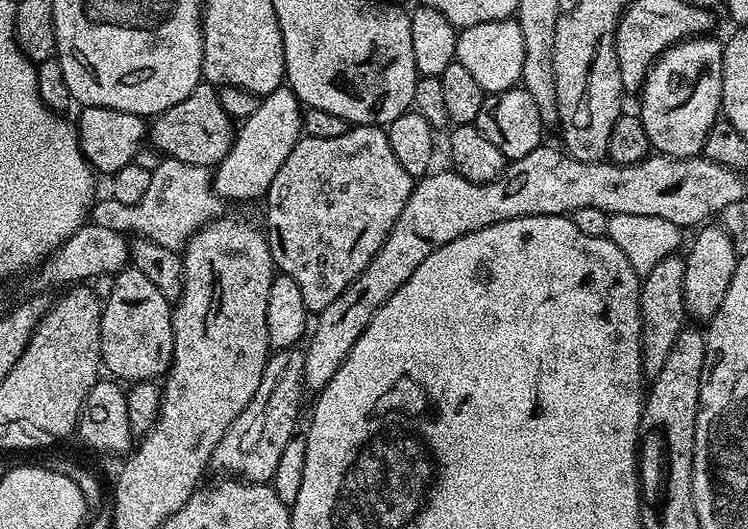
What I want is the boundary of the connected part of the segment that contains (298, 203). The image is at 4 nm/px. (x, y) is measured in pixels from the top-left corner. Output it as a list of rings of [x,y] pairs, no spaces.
[[[374,124],[349,127],[348,132],[339,135],[338,138],[318,138],[305,135],[294,146],[294,150],[290,150],[286,162],[282,162],[282,170],[278,170],[278,174],[274,174],[274,182],[270,182],[266,193],[266,201],[268,200],[266,235],[273,262],[283,275],[294,278],[294,282],[298,282],[298,290],[302,290],[302,302],[306,302],[309,313],[319,314],[322,310],[326,310],[326,306],[330,306],[330,302],[334,302],[334,298],[338,298],[338,294],[342,294],[342,290],[346,290],[346,286],[350,286],[350,282],[354,282],[354,278],[358,278],[358,274],[362,274],[362,270],[366,270],[366,266],[372,261],[374,254],[378,254],[378,250],[386,242],[398,214],[402,214],[413,187],[414,178],[402,168],[398,158],[395,157],[388,141],[387,131]]]

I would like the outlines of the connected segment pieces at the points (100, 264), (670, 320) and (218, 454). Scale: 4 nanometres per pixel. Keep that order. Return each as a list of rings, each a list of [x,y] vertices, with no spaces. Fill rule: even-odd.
[[[91,222],[84,223],[66,242],[62,242],[48,255],[47,260],[39,265],[35,273],[36,284],[40,288],[60,288],[76,286],[81,282],[92,282],[95,276],[115,277],[116,273],[130,264],[130,240],[118,230],[109,230],[107,226],[98,226]]]
[[[680,254],[662,258],[662,262],[658,262],[658,266],[654,266],[654,270],[643,273],[640,286],[640,317],[644,329],[640,335],[640,357],[644,363],[645,377],[651,378],[660,373],[678,334],[686,327],[685,278],[684,256]]]
[[[299,347],[281,348],[273,351],[264,367],[262,382],[254,390],[254,398],[234,418],[234,422],[222,434],[222,442],[212,455],[211,467],[232,478],[239,478],[254,484],[267,484],[278,470],[278,461],[286,442],[297,435],[296,419],[300,416],[300,403],[306,394],[305,353]]]

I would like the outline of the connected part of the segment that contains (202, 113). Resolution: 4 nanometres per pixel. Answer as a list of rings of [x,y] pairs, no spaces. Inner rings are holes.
[[[201,82],[192,91],[190,98],[182,98],[182,102],[178,102],[178,106],[170,106],[168,112],[155,117],[150,124],[150,144],[153,144],[158,151],[164,152],[160,154],[178,162],[190,162],[194,166],[202,166],[207,169],[220,164],[222,158],[226,158],[233,139],[234,121],[232,117],[226,114],[226,110],[222,110],[222,102],[217,89],[207,82]]]

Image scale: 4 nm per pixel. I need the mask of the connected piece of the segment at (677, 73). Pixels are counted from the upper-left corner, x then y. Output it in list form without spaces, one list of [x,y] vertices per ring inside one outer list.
[[[705,34],[667,48],[648,72],[639,93],[638,115],[649,145],[661,156],[690,158],[704,151],[706,134],[721,115],[724,44]]]

